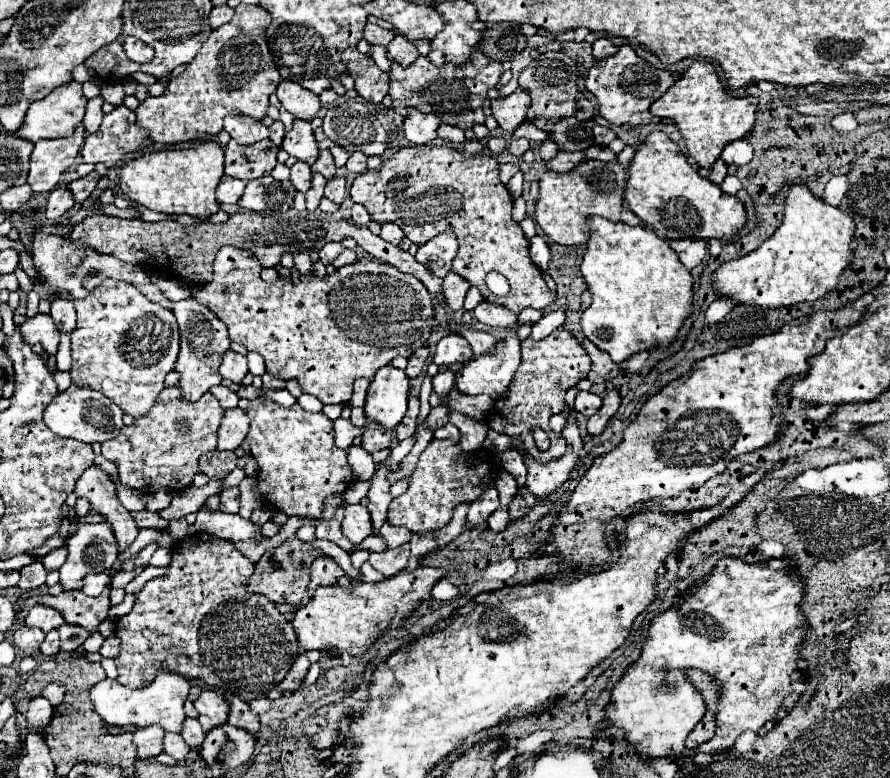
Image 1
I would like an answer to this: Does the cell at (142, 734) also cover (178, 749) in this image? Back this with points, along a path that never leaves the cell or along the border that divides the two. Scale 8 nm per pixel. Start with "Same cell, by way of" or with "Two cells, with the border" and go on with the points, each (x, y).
Two cells, with the border (164, 752), (163, 739), (164, 734), (166, 732)

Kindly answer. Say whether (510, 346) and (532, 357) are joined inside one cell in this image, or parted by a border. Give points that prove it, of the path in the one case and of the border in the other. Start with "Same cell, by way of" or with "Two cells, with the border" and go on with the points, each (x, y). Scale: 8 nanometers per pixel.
Two cells, with the border (495, 399), (500, 398), (509, 388), (513, 375), (517, 372), (519, 365), (521, 365), (521, 341)

